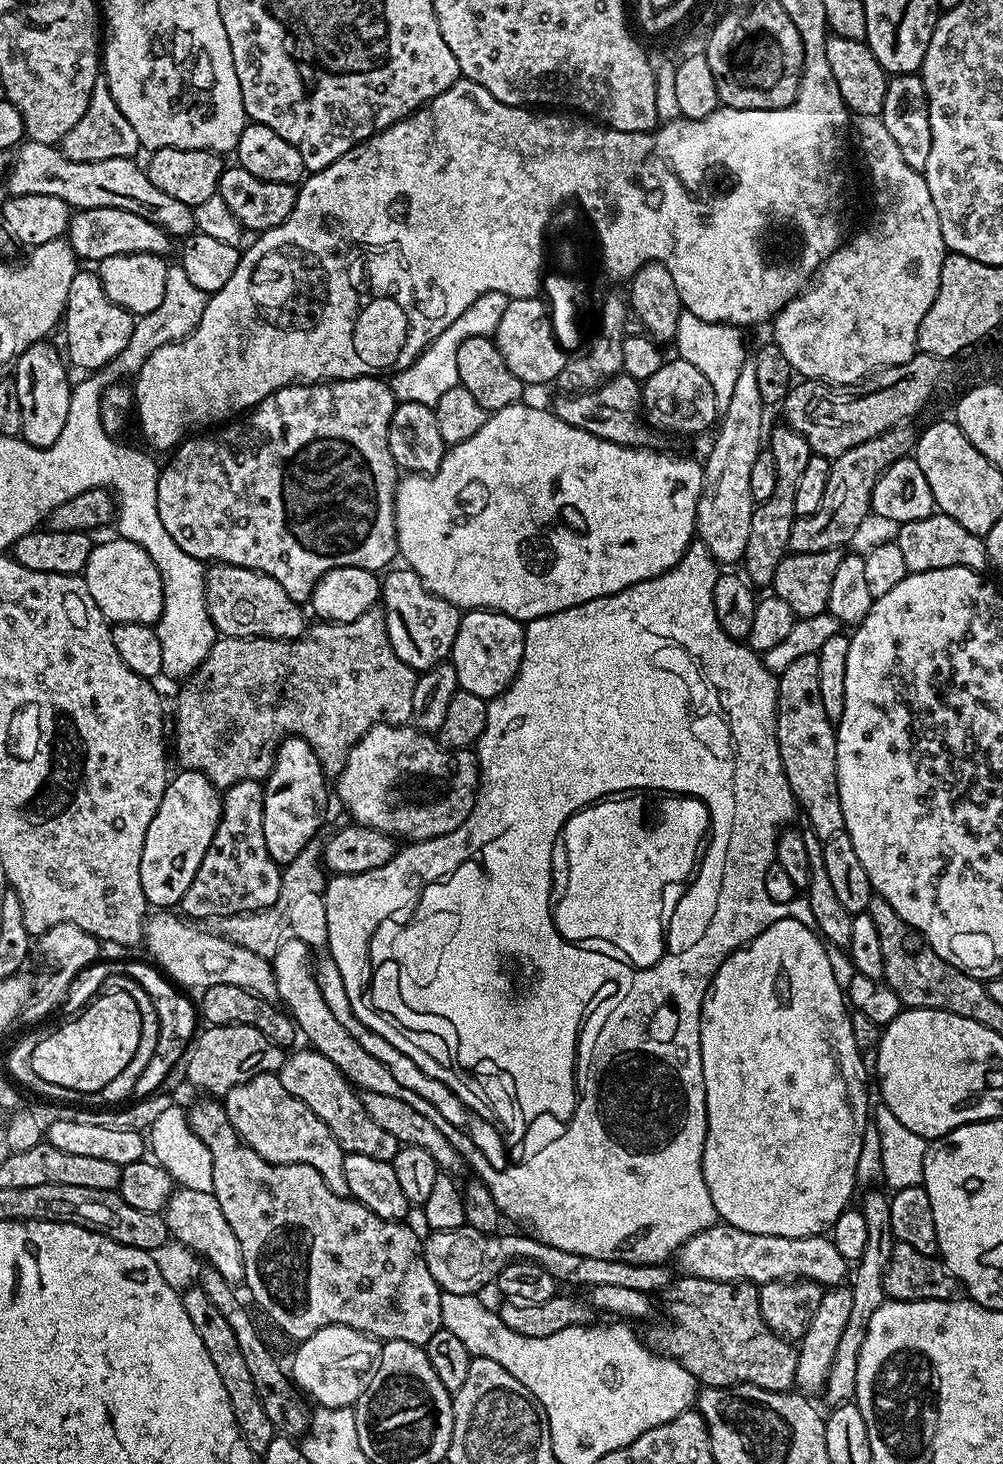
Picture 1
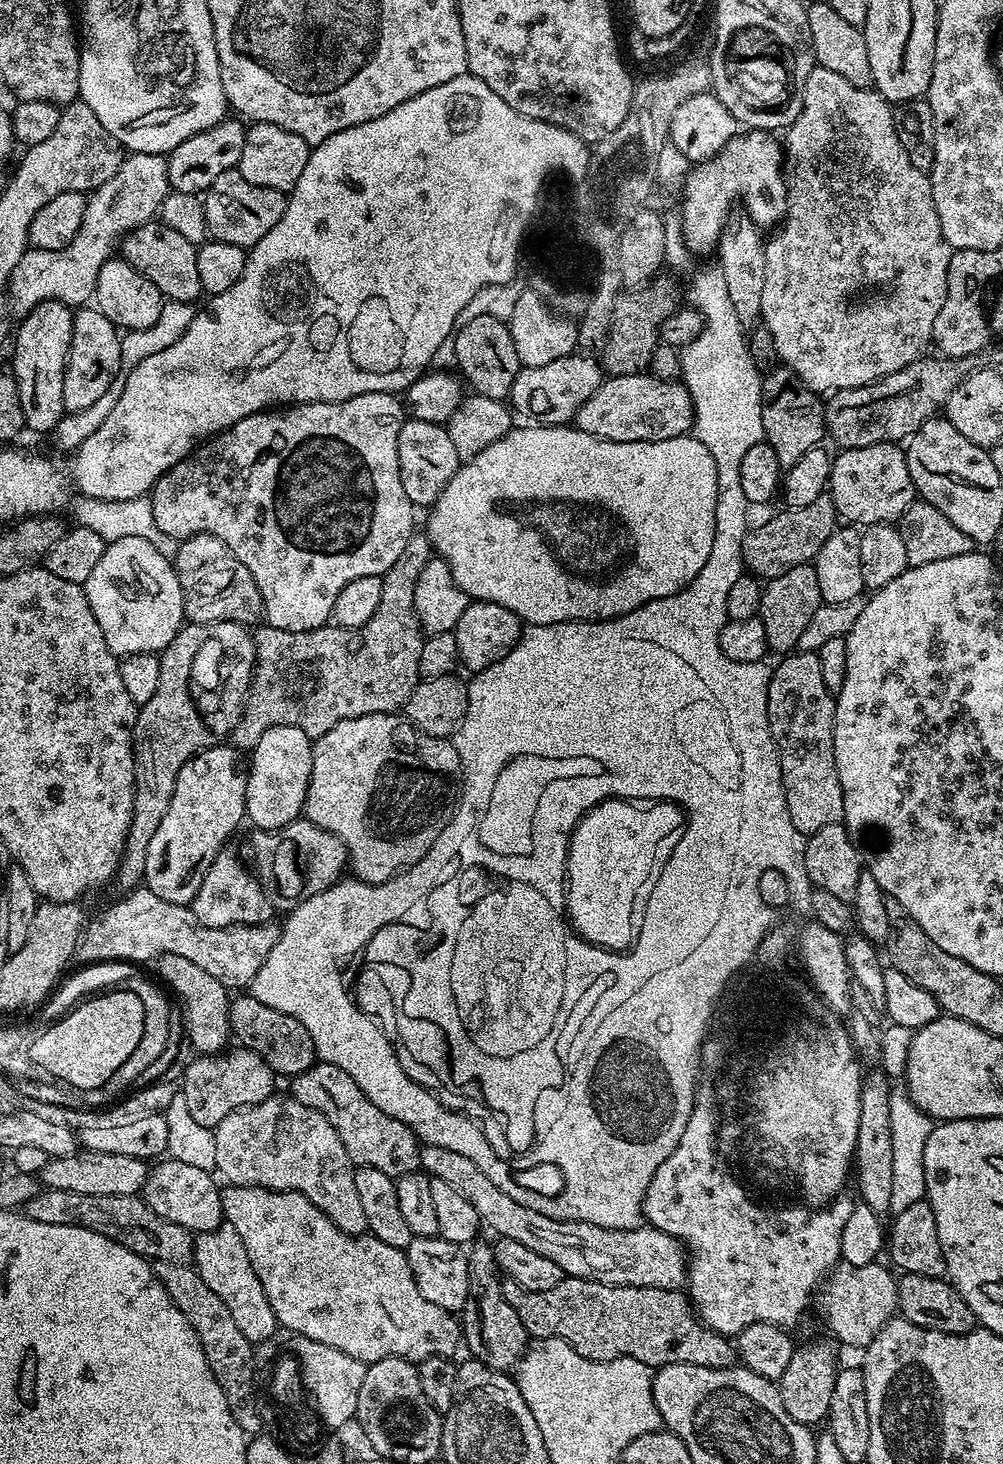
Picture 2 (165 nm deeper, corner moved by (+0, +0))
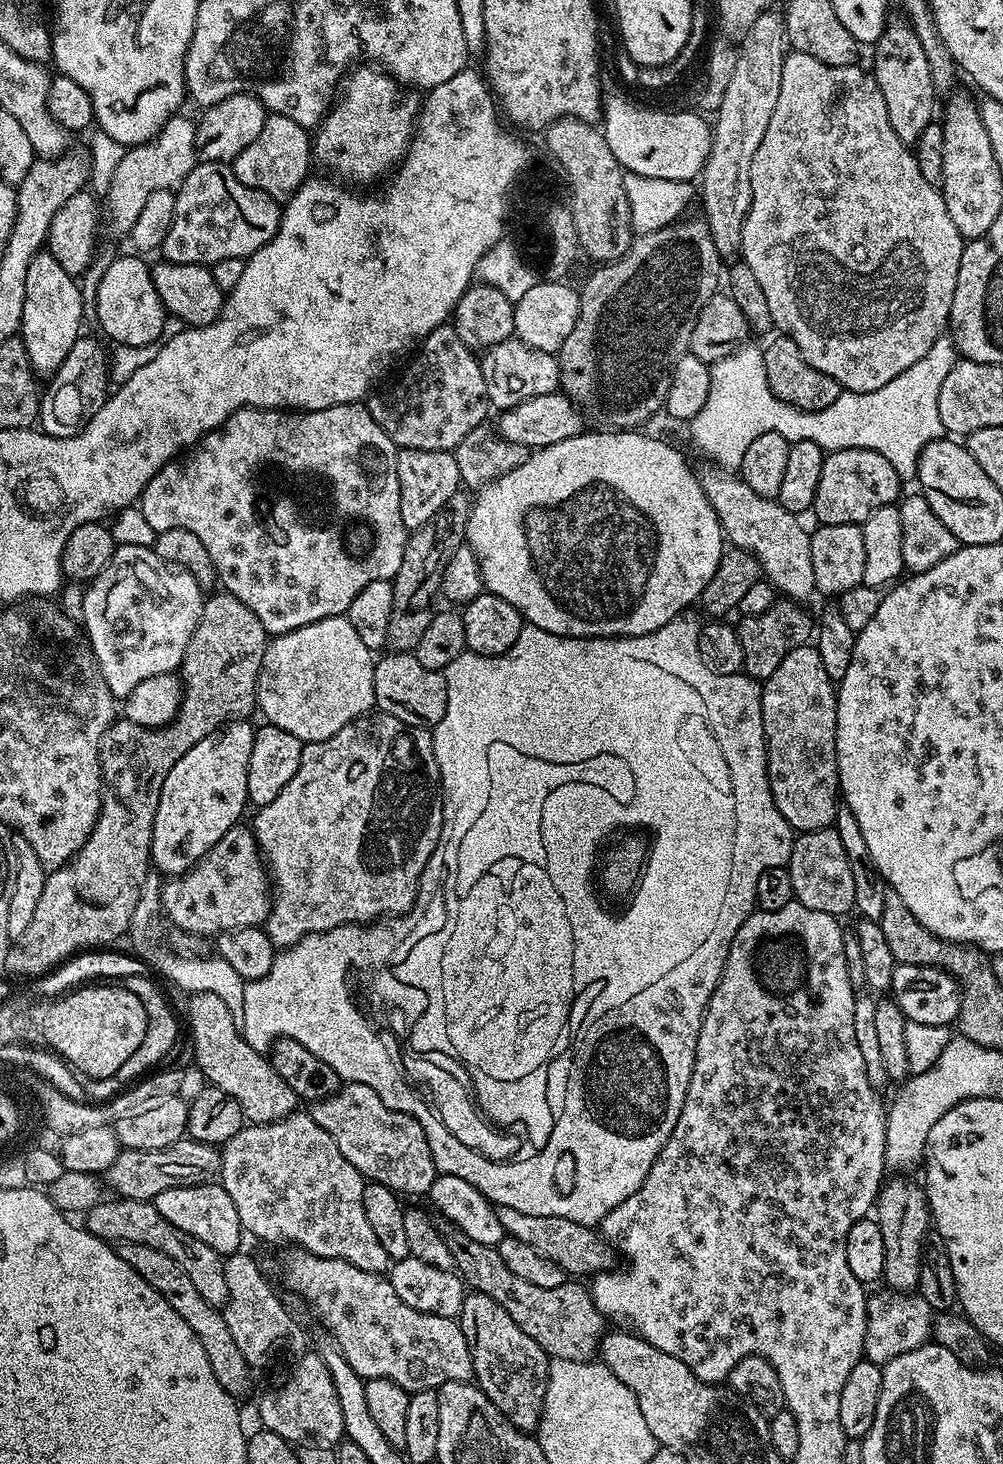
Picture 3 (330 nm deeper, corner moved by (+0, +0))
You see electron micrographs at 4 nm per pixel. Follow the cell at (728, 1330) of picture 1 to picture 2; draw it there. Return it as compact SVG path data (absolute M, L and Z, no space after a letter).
M565 1276L554 1290L541 1292L522 1290L518 1282L505 1279L502 1294L506 1294L506 1302L514 1306L514 1314L522 1318L522 1326L529 1337L564 1340L587 1360L633 1356L653 1370L671 1364L730 1368L738 1360L735 1343L701 1324L691 1300L674 1288L618 1286Z

